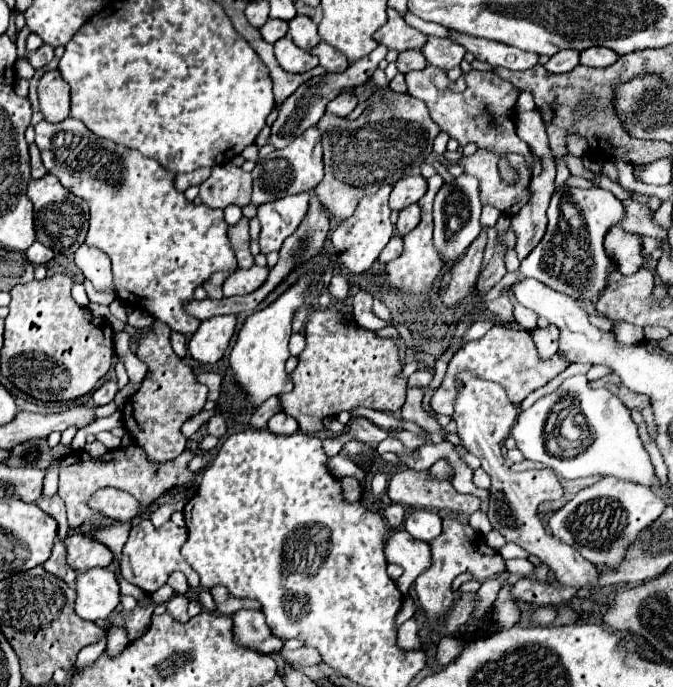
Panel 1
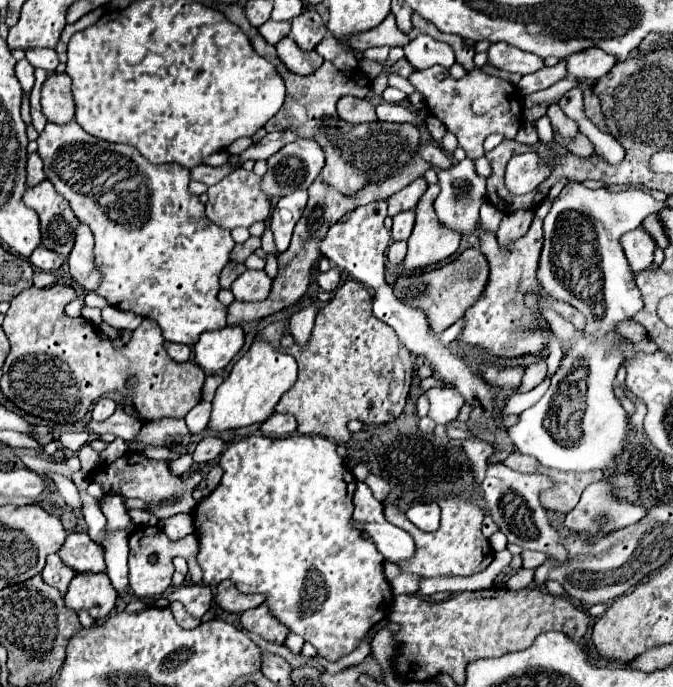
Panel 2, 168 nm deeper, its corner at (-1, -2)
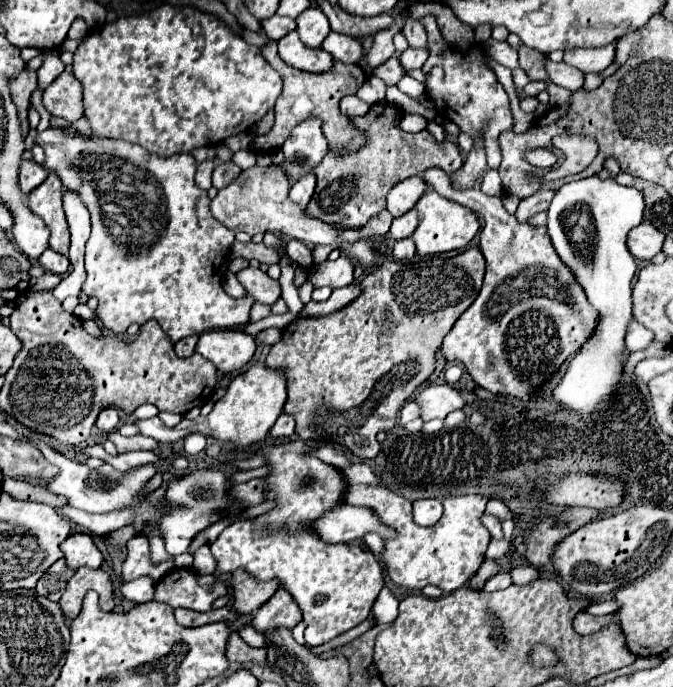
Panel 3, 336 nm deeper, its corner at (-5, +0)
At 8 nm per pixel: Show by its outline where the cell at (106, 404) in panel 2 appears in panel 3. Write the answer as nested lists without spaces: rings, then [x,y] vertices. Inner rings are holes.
[[[114,406],[110,408],[104,408],[100,414],[98,414],[98,420],[96,420],[96,428],[102,430],[102,432],[112,432],[118,424],[120,416],[118,416],[118,410]]]

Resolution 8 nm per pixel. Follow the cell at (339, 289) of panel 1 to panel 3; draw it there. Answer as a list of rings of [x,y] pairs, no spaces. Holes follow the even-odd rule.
[[[340,256],[334,262],[322,262],[314,264],[308,272],[308,280],[318,288],[318,286],[328,286],[328,288],[342,288],[350,286],[354,282],[354,266],[346,256]]]

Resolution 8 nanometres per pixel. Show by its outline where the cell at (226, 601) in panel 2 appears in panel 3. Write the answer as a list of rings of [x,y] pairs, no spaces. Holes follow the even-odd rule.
[[[236,570],[232,574],[234,610],[240,614],[256,612],[276,590],[278,582],[254,582],[254,578],[248,578],[244,570]]]

